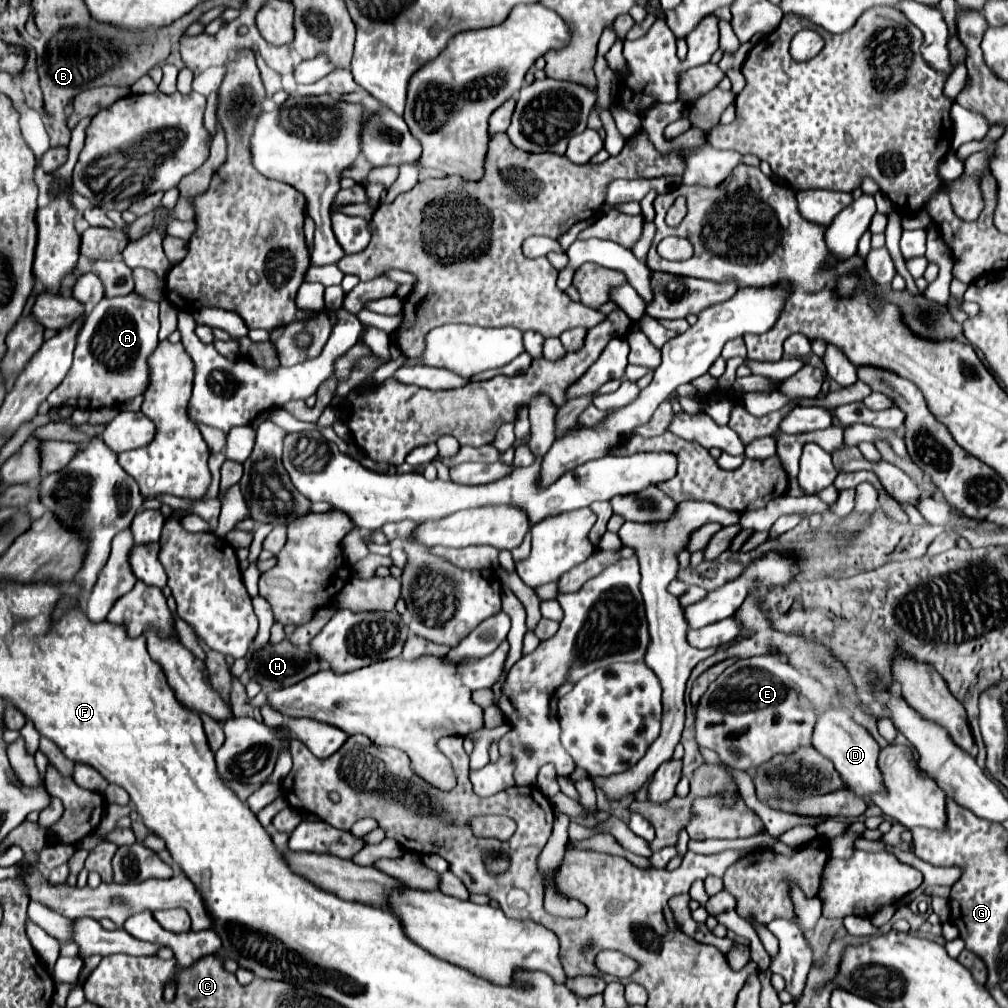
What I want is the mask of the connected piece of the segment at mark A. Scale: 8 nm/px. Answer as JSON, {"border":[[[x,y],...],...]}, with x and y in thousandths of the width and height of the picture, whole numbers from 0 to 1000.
{"border":[[[136,291],[124,295],[104,295],[96,301],[82,318],[76,330],[74,354],[66,374],[47,394],[54,405],[72,403],[86,406],[91,400],[120,402],[126,396],[140,392],[146,386],[148,366],[146,356],[156,344],[158,330],[158,301]]]}

